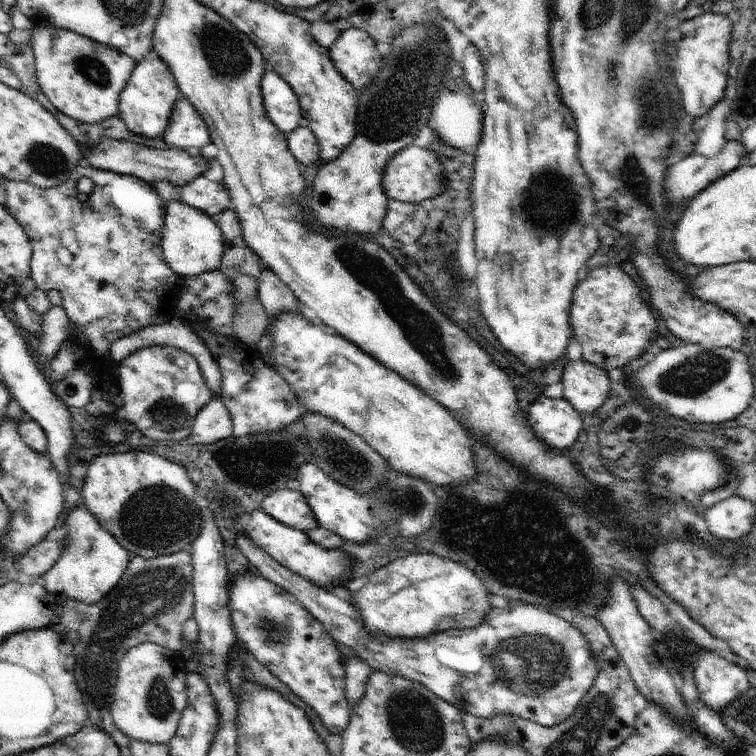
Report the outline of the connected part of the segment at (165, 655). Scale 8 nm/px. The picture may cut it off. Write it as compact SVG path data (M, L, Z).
M142 643L129 650L119 664L111 708L118 730L134 741L169 743L188 704L188 673L181 651L154 643Z

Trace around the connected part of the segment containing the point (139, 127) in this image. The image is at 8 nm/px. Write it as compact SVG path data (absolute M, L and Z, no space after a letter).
M160 58L142 59L133 68L132 74L119 98L119 116L130 132L142 138L161 138L170 124L174 104L182 97L176 79L168 65Z

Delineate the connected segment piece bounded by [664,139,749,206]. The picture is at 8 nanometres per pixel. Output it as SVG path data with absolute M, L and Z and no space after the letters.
M732 139L726 140L722 150L718 154L710 156L710 158L708 156L688 156L682 162L670 166L668 172L666 172L666 178L664 178L664 196L666 196L668 204L670 206L678 206L682 200L694 198L698 192L702 192L702 188L706 188L714 180L718 180L718 178L726 176L728 172L740 167L740 162L748 156L749 153L743 142Z

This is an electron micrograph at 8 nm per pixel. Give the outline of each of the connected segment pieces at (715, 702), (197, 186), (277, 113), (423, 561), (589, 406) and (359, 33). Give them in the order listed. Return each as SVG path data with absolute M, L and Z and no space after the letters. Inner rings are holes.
M693 652L693 677L698 688L698 698L717 712L728 708L740 694L752 687L745 669L732 661L720 658L716 652L702 652L698 660L696 652Z
M204 175L179 188L177 198L210 217L222 214L231 203L230 194L223 182L214 182Z
M264 71L261 94L268 118L284 135L303 124L302 108L296 93L276 72Z
M417 554L399 557L390 564L371 574L368 582L356 592L358 616L364 620L366 630L372 636L388 636L388 638L426 638L435 632L444 632L458 628L476 628L493 606L490 606L490 591L482 584L482 580L464 564L434 554Z
M584 359L571 361L563 370L561 382L564 386L562 399L568 400L572 408L579 413L590 414L594 412L608 398L610 392L607 371L586 362Z
M349 28L329 48L334 66L358 92L366 90L380 72L382 55L374 41L365 30Z

